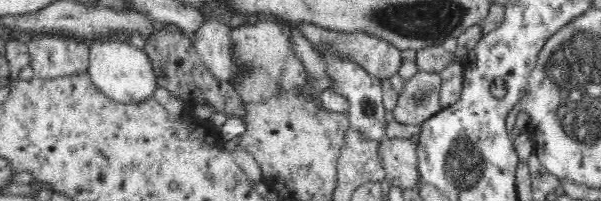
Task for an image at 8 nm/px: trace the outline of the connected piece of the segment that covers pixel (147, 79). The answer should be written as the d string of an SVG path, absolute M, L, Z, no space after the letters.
M96 39L89 42L89 66L91 82L110 99L121 103L135 103L154 96L157 75L144 49L137 49L129 42L114 39L109 42Z

